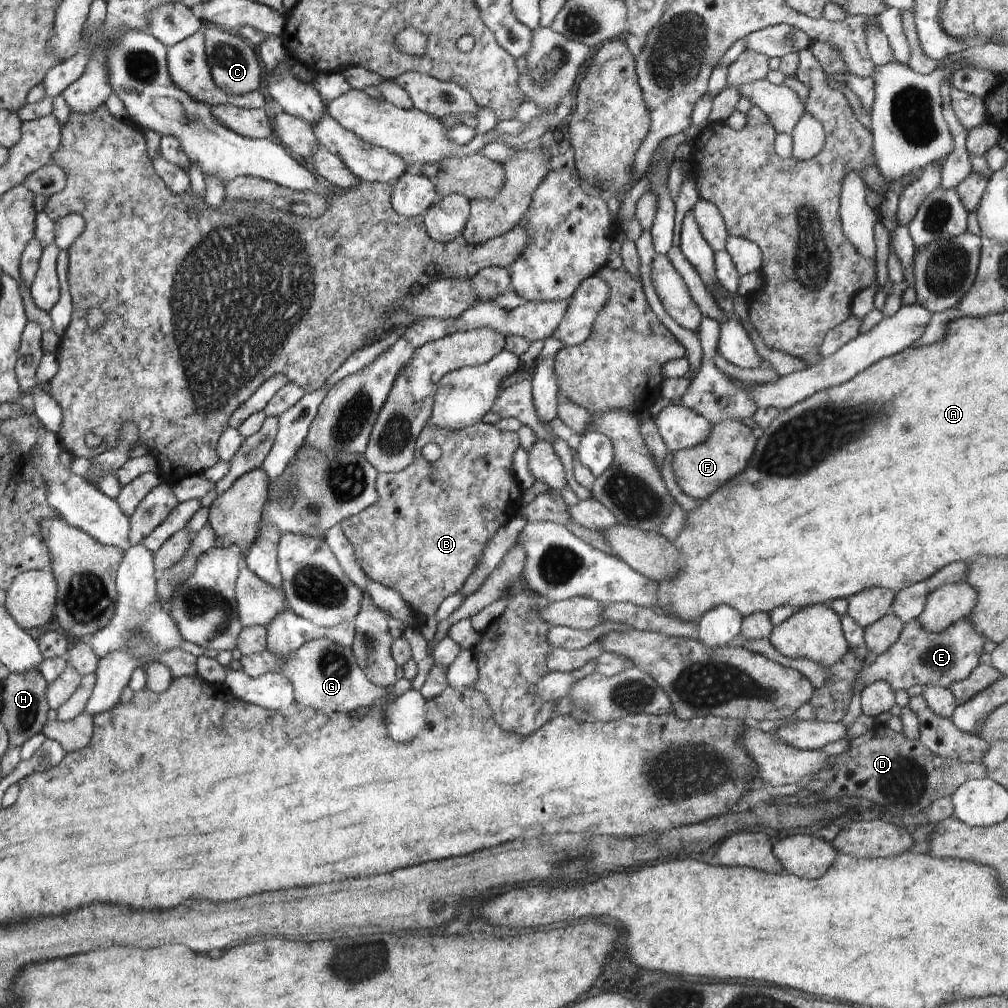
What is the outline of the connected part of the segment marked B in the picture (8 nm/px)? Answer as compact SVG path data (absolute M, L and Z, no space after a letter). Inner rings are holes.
M482 421L459 431L430 426L422 429L410 466L397 473L378 474L377 502L340 522L344 536L352 545L354 560L364 574L398 592L415 615L434 616L442 601L462 588L496 531L521 512L525 503L524 490L510 470L512 453L520 447L518 441L516 432L500 431L493 424ZM426 444L440 446L441 456L435 462L429 462L422 455Z

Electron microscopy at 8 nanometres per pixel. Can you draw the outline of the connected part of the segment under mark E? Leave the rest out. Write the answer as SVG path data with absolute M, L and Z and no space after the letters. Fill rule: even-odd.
M970 616L962 617L939 633L927 631L918 619L908 621L903 626L898 640L888 650L880 653L872 665L863 666L853 690L858 682L864 688L878 681L887 682L895 691L908 690L914 684L949 687L955 682L966 680L980 665L980 656L987 641L985 636L975 629Z

